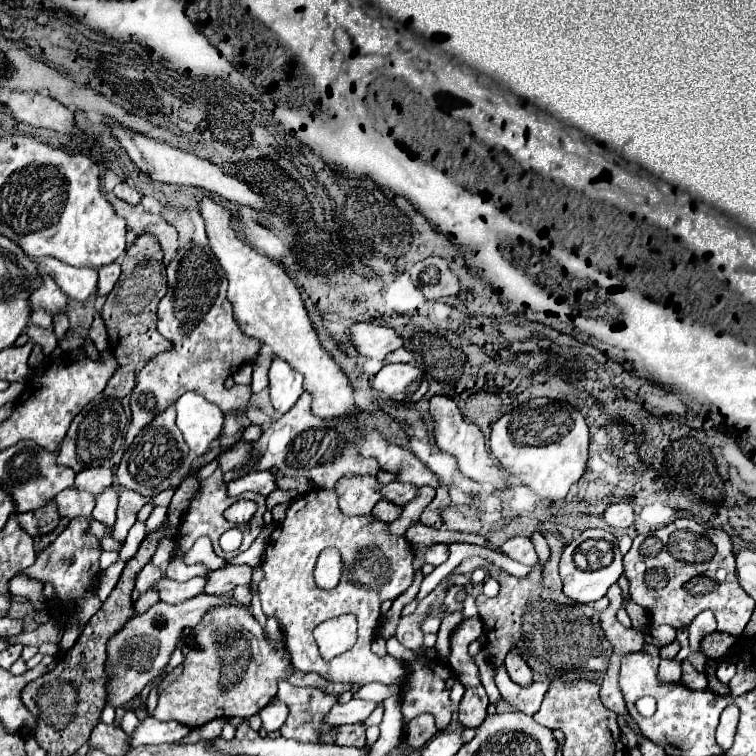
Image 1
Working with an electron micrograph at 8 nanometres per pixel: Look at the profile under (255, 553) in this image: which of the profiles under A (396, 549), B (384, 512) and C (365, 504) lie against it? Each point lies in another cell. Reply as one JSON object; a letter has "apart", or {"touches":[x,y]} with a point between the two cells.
{"A":{"touches":[267,544]},"B":"apart","C":"apart"}

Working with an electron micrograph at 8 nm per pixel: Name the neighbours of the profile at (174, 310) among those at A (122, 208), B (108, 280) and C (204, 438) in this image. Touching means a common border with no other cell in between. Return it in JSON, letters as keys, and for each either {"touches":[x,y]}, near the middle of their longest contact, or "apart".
{"A":{"touches":[172,257]},"B":"apart","C":{"touches":[203,397]}}

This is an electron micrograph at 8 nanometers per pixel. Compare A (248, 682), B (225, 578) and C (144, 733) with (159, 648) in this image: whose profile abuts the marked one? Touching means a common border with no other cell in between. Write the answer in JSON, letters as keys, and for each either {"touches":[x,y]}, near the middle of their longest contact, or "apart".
{"A":{"touches":[220,605]},"B":{"touches":[217,593]},"C":"apart"}

